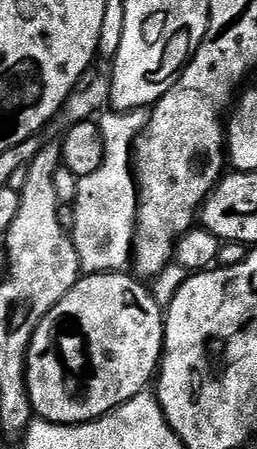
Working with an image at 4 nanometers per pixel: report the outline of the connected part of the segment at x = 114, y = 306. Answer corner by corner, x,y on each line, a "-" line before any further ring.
128,273
85,274
42,317
28,346
28,392
33,412
46,423
90,423
139,395
153,382
164,354
164,316
139,278

